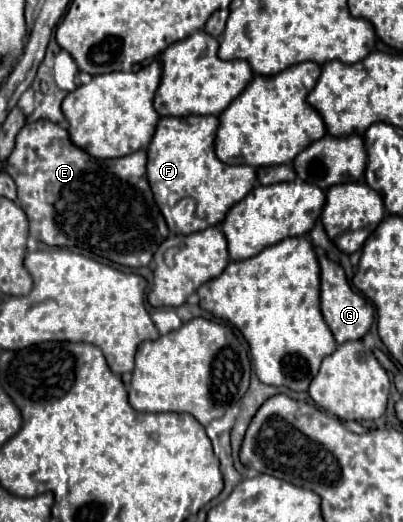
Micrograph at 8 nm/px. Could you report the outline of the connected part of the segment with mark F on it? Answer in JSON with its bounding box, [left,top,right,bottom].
[148,115,256,235]

